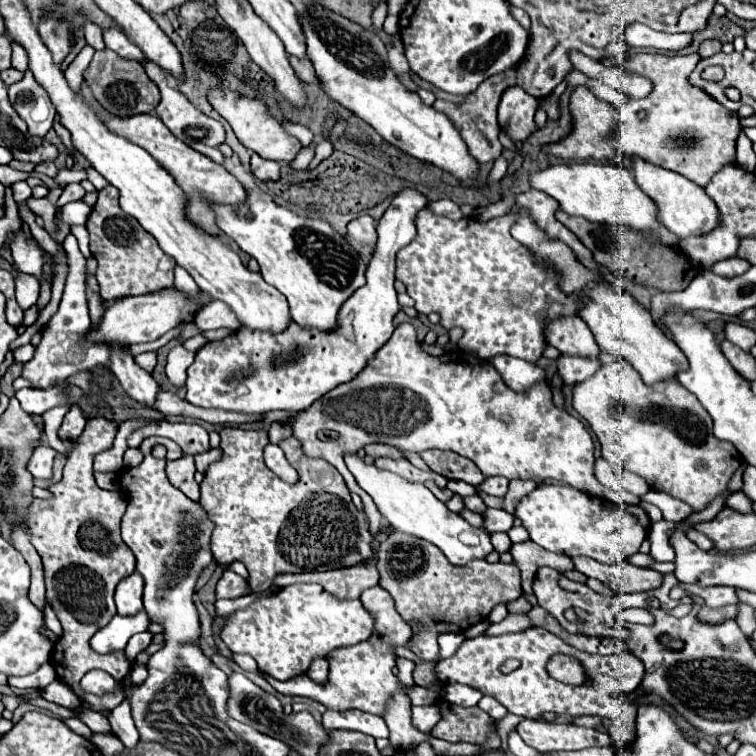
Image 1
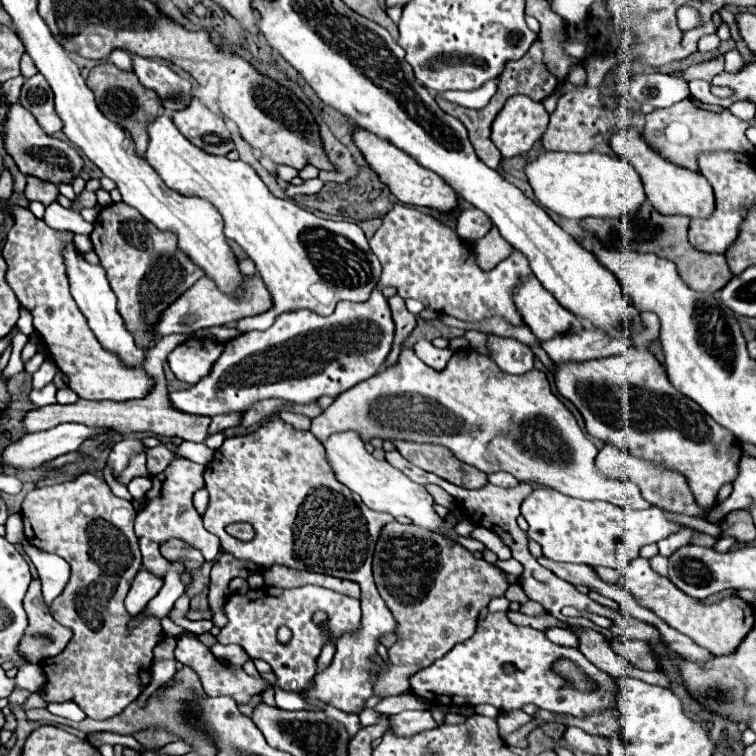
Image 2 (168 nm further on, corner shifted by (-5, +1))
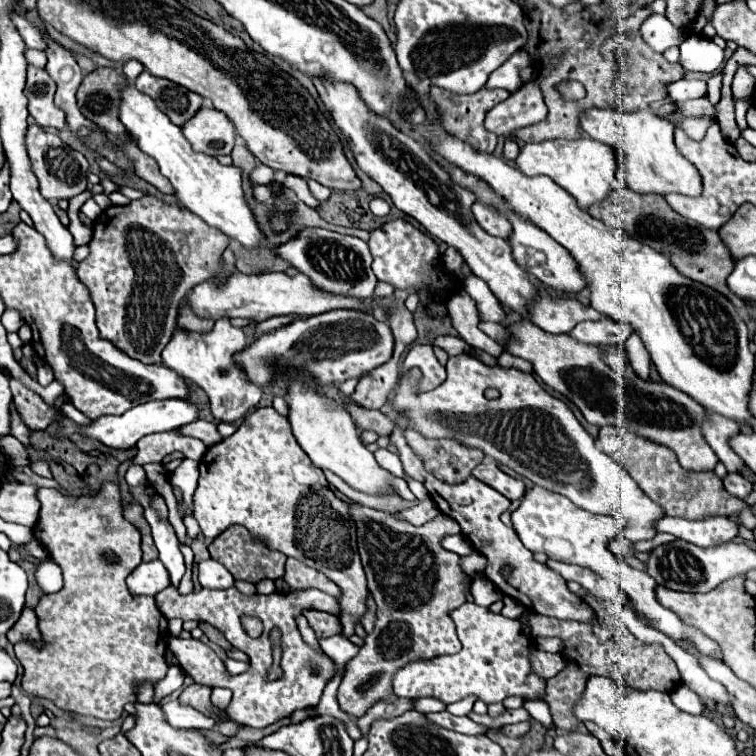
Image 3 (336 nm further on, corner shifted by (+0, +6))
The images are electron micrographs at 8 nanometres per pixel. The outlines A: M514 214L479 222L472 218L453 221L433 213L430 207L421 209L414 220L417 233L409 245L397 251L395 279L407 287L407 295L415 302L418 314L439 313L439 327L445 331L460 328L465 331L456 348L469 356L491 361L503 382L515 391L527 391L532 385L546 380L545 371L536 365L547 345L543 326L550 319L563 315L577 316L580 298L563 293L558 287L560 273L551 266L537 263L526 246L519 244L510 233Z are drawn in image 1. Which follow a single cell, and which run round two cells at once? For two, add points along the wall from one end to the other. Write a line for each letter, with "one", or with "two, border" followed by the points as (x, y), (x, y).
A: two, border (489, 360), (498, 355), (507, 355), (535, 363)

